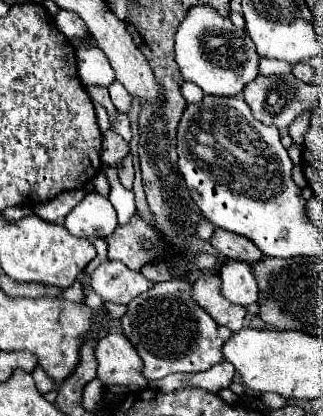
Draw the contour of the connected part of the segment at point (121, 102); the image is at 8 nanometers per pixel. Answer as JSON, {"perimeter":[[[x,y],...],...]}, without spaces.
{"perimeter":[[[115,80],[115,82],[109,86],[109,94],[111,94],[111,100],[113,100],[115,108],[117,108],[119,112],[123,112],[123,114],[129,114],[129,110],[131,110],[131,96],[129,96],[129,92],[125,90],[125,86]]]}

